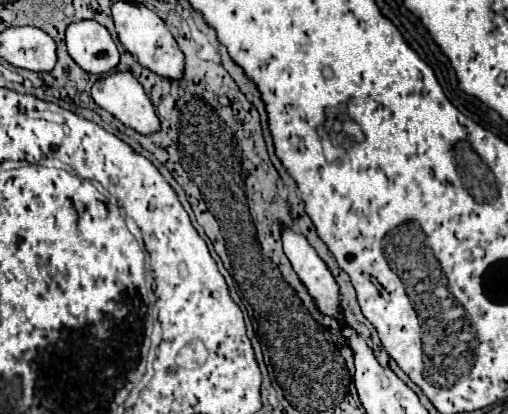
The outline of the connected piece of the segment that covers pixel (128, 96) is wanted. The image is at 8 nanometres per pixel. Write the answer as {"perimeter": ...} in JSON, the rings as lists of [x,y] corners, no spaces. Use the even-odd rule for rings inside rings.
{"perimeter":[[[122,71],[122,73],[112,73],[104,79],[98,79],[92,87],[92,99],[96,101],[98,107],[106,109],[110,115],[114,115],[118,121],[122,121],[126,127],[134,129],[140,135],[152,135],[160,131],[160,119],[156,115],[154,105],[150,103],[148,95],[144,93],[142,85],[132,77],[132,73]]]}

